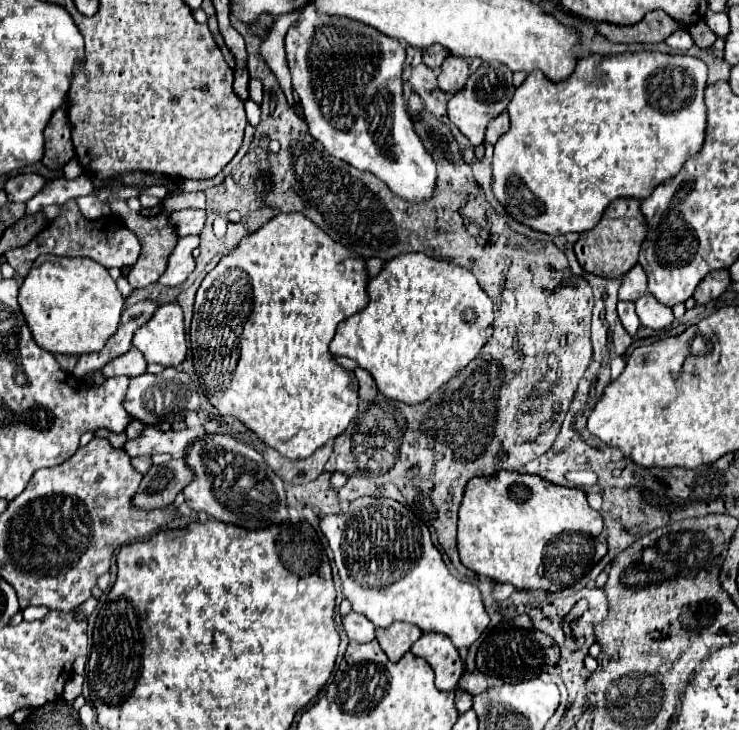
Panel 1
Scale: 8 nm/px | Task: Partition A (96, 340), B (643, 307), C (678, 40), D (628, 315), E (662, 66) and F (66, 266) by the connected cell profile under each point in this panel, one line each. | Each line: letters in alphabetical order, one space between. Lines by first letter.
A F
B
C
D
E

